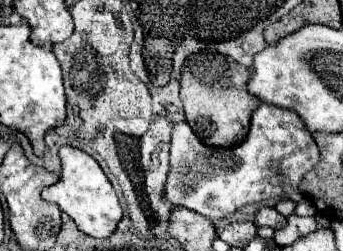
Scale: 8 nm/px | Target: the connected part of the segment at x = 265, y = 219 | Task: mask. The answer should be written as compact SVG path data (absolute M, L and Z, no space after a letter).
M263 205L263 207L259 207L259 211L255 215L255 225L257 227L269 225L273 229L281 229L281 227L285 227L285 223L287 223L287 219L283 215L279 215L273 207L265 207Z

